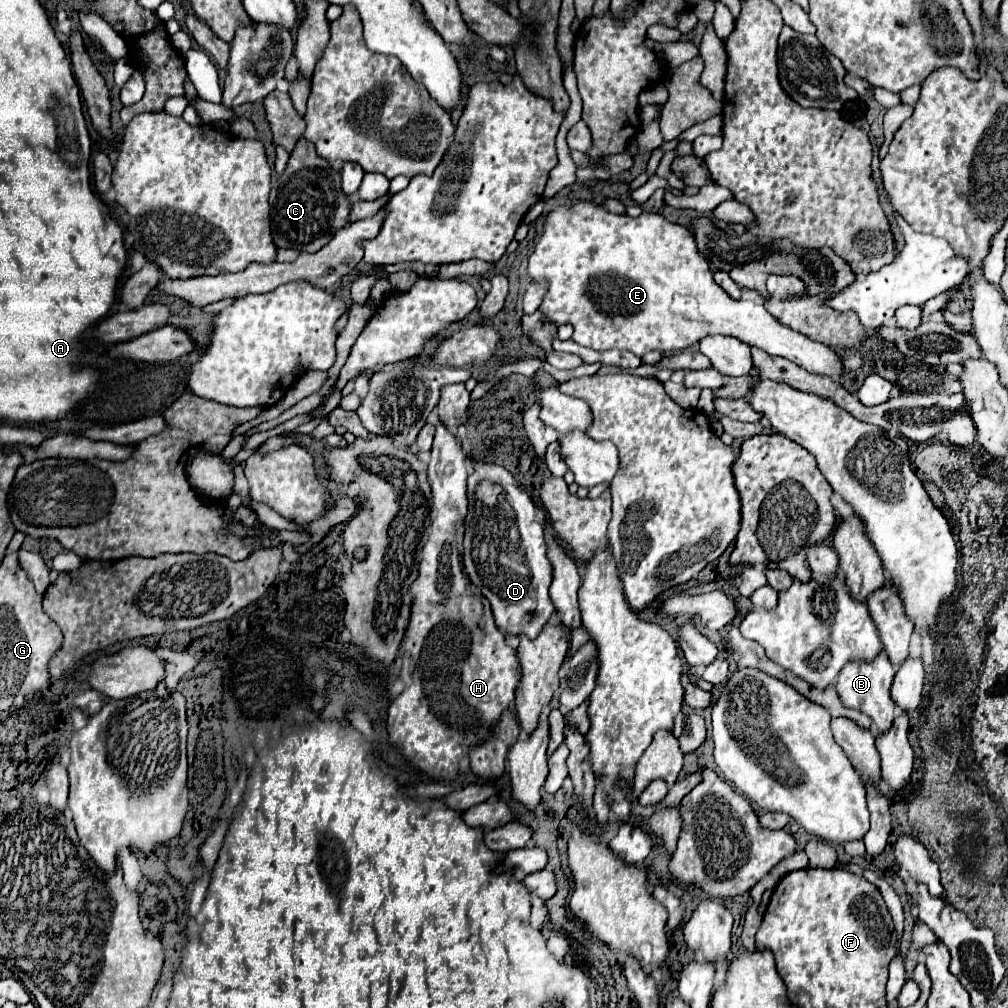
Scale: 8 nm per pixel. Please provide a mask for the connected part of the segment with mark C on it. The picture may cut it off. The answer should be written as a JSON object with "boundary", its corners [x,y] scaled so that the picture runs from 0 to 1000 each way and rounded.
{"boundary":[[[297,137],[287,155],[287,163],[269,187],[269,228],[277,246],[295,246],[301,250],[318,248],[330,234],[346,222],[348,198],[338,188],[338,171],[330,169],[326,159],[313,151],[313,145]]]}

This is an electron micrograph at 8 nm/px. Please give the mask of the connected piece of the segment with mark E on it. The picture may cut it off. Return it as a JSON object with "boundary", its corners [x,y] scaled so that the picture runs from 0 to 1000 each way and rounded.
{"boundary":[[[570,198],[566,200],[564,204],[563,202],[555,202],[553,206],[549,206],[543,216],[541,216],[541,222],[539,222],[539,232],[529,248],[529,252],[525,254],[525,274],[529,280],[543,280],[543,290],[539,294],[539,300],[535,304],[537,312],[547,319],[551,321],[553,325],[555,323],[561,323],[561,321],[566,321],[568,323],[568,339],[572,339],[574,343],[580,343],[580,345],[588,345],[592,349],[600,349],[600,347],[624,347],[628,349],[630,353],[640,353],[642,349],[672,349],[672,347],[680,347],[688,341],[691,341],[695,335],[699,335],[701,331],[725,331],[733,337],[737,337],[739,341],[743,343],[751,343],[755,347],[759,347],[761,351],[765,353],[775,353],[775,355],[783,355],[785,359],[797,363],[801,369],[805,371],[814,371],[814,373],[822,373],[826,377],[832,377],[836,371],[838,371],[838,363],[836,363],[836,357],[832,355],[832,351],[822,345],[822,343],[816,343],[814,339],[809,339],[777,321],[773,321],[759,306],[757,306],[757,296],[753,292],[749,292],[747,288],[741,288],[737,286],[737,296],[735,298],[729,298],[725,294],[719,292],[719,288],[715,284],[709,282],[707,278],[707,270],[703,266],[703,260],[693,252],[691,244],[689,244],[689,236],[688,232],[676,224],[676,222],[670,222],[670,220],[664,220],[660,218],[656,212],[650,212],[650,210],[636,210],[636,214],[632,216],[626,216],[624,212],[606,212],[598,202],[594,200],[588,200],[588,198]]]}

